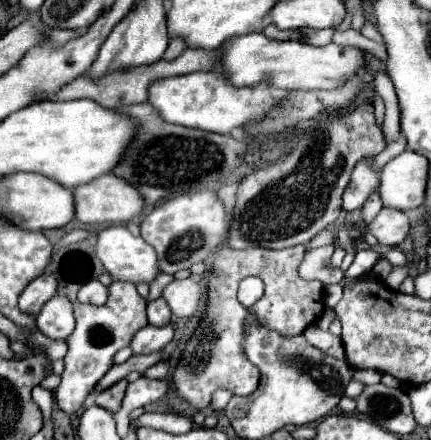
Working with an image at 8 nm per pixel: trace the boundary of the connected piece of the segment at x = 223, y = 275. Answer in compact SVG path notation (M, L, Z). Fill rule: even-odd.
M294 246L284 250L234 250L222 248L214 254L212 272L208 274L208 308L206 316L196 328L192 340L186 344L180 364L174 370L174 386L178 394L188 400L194 408L204 410L210 404L214 390L228 388L236 396L250 396L258 384L258 368L246 358L242 342L244 342L244 326L248 316L256 316L262 326L276 330L282 336L298 336L310 324L314 324L324 312L324 288L322 282L302 280L298 274L298 266L304 260L306 246ZM248 276L258 276L266 290L264 296L252 306L244 308L236 300L240 280Z

